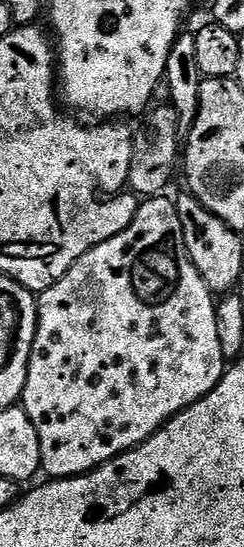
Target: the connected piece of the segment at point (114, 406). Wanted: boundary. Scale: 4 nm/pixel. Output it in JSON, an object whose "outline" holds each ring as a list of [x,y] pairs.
{"outline":[[[150,196],[139,205],[136,216],[124,232],[112,236],[112,240],[104,240],[96,248],[92,248],[52,288],[41,291],[36,298],[38,304],[38,327],[30,353],[28,376],[24,384],[24,392],[20,399],[23,410],[28,412],[32,424],[36,424],[36,432],[40,436],[40,456],[42,457],[42,470],[51,479],[75,478],[77,474],[88,474],[108,460],[136,448],[144,440],[155,434],[169,418],[188,409],[196,400],[208,396],[216,388],[222,375],[228,369],[228,360],[223,356],[220,348],[220,336],[216,336],[216,305],[215,295],[204,284],[200,272],[196,272],[196,264],[188,256],[188,248],[184,244],[182,221],[178,215],[178,207],[166,196]]]}

